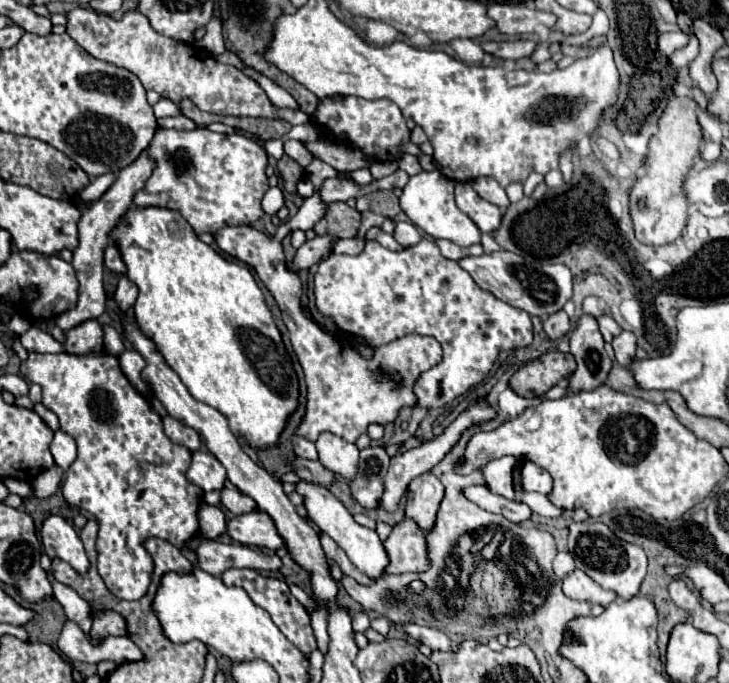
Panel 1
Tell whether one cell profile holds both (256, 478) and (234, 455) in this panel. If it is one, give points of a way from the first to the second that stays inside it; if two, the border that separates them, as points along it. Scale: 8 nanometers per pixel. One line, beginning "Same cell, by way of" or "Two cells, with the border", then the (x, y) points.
Same cell, by way of (243, 465)

